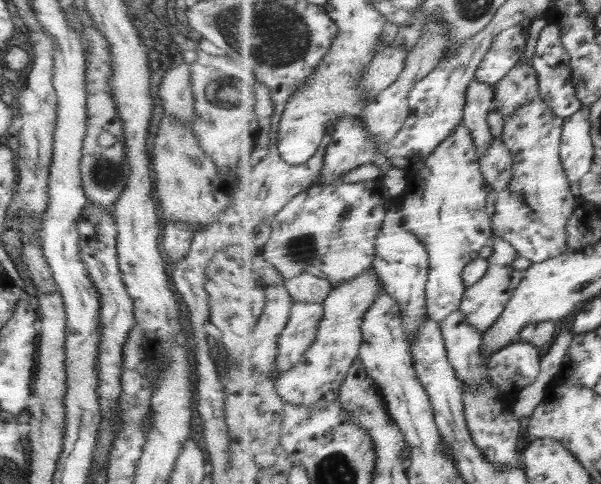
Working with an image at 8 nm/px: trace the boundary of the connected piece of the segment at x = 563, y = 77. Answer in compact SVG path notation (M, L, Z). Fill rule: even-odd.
M547 25L540 34L532 66L538 71L540 79L540 96L555 110L559 117L567 119L584 108L579 99L576 85L573 83L572 57L565 47L563 32L559 25Z

